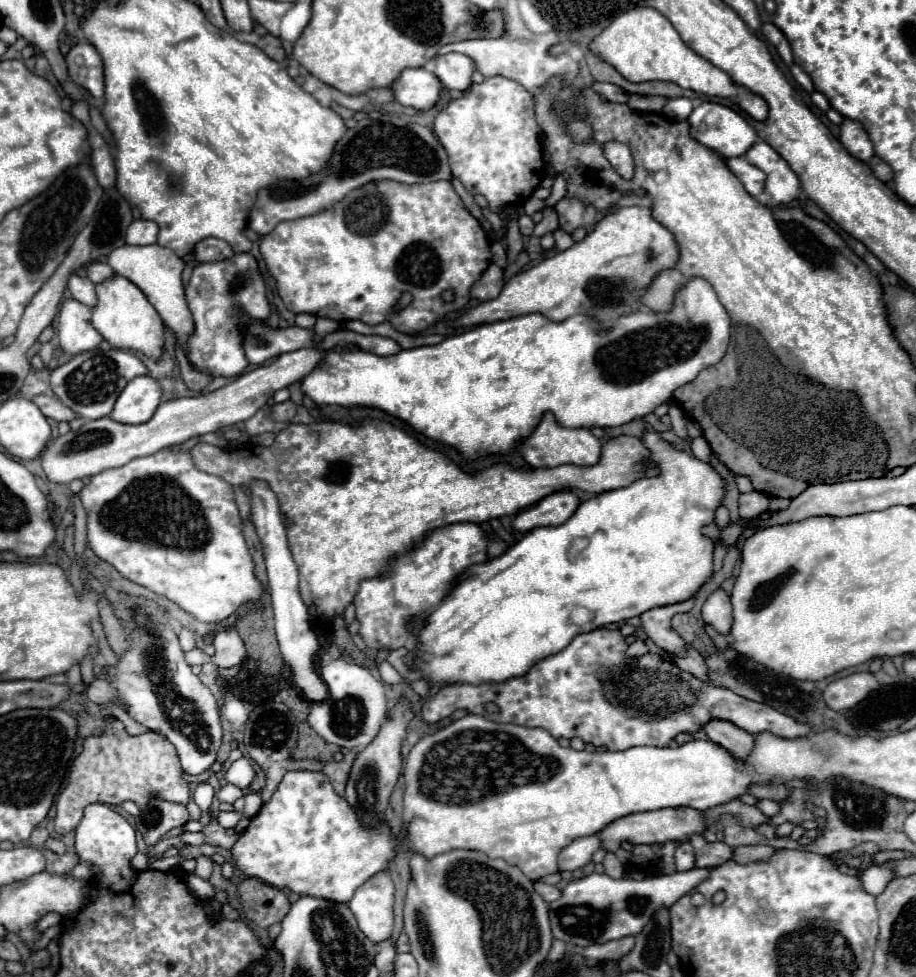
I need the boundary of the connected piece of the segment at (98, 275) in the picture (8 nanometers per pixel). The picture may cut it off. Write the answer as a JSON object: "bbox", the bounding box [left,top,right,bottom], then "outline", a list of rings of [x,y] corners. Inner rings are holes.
{"bbox":[85,261,113,283],"outline":[[[101,261],[89,263],[89,265],[85,267],[85,273],[87,273],[87,277],[89,277],[93,283],[101,283],[101,281],[105,281],[105,279],[113,277],[111,267],[109,267],[107,263],[101,263]]]}

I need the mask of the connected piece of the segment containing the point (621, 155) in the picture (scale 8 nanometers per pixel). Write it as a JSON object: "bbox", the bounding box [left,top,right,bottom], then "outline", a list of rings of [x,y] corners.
{"bbox":[603,141,633,179],"outline":[[[607,141],[603,143],[603,153],[607,157],[607,161],[615,167],[615,171],[623,177],[623,179],[631,179],[633,175],[633,157],[627,145],[619,143],[619,141]]]}

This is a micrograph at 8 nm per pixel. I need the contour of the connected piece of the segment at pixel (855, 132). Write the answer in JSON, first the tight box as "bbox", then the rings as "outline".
{"bbox":[839,119,873,163],"outline":[[[845,119],[843,121],[839,141],[859,161],[865,161],[867,163],[873,157],[873,143],[869,141],[865,129],[857,121],[851,121],[851,119]]]}

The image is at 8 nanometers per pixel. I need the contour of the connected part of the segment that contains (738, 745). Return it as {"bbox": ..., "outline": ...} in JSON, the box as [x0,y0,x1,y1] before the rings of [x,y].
{"bbox":[703,719,753,759],"outline":[[[711,719],[709,723],[703,725],[703,731],[707,733],[707,737],[711,741],[715,741],[721,747],[725,747],[727,751],[731,751],[733,757],[737,757],[737,759],[745,759],[753,747],[753,735],[735,727],[731,721]]]}

